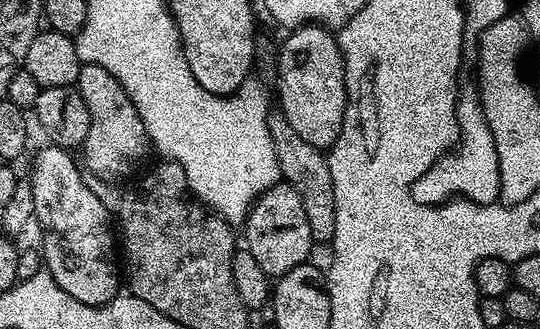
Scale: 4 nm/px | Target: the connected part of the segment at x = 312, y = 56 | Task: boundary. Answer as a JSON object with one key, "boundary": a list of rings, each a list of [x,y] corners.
{"boundary":[[[302,25],[287,34],[288,38],[280,45],[280,105],[279,112],[315,149],[324,151],[338,139],[344,122],[344,108],[348,105],[348,92],[344,86],[344,56],[340,42],[333,30],[322,25]]]}

